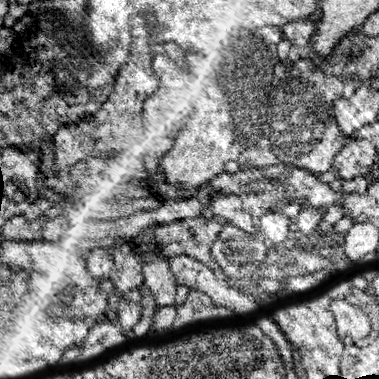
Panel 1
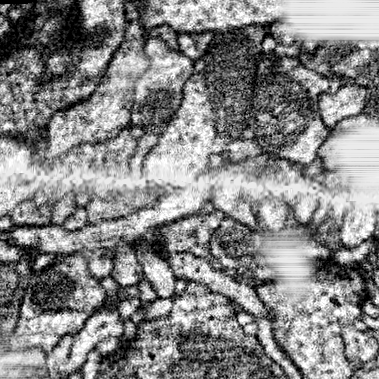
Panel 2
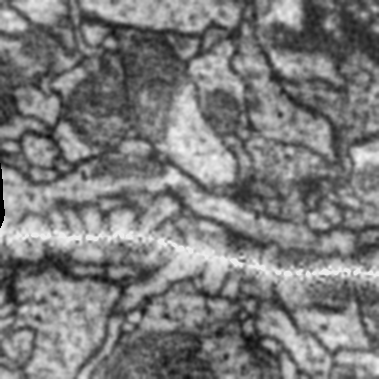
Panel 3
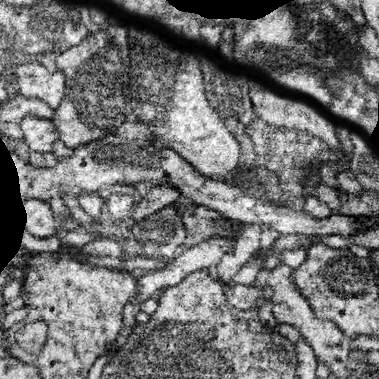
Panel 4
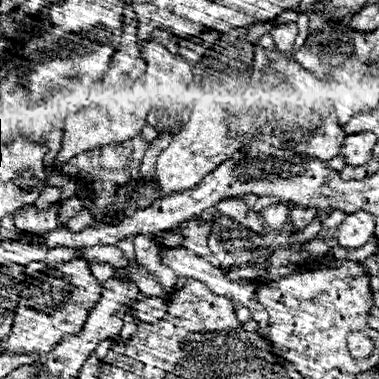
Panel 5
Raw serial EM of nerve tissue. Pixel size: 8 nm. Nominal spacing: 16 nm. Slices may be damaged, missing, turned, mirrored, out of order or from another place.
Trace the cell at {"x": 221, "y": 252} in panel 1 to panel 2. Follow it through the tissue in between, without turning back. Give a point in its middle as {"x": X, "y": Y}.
{"x": 235, "y": 245}

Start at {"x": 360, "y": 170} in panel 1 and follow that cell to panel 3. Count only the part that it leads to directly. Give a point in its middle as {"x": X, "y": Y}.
{"x": 39, "y": 151}

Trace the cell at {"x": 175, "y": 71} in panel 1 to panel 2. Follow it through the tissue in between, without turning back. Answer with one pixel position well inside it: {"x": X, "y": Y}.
{"x": 158, "y": 93}

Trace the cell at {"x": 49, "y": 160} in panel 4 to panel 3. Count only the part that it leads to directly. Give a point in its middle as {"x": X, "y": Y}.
{"x": 38, "y": 175}

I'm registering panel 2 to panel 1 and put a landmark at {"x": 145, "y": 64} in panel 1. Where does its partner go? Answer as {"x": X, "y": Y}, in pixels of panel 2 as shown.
{"x": 138, "y": 47}

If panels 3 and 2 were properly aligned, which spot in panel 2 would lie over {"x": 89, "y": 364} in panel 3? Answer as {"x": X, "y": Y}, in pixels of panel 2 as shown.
{"x": 288, "y": 365}

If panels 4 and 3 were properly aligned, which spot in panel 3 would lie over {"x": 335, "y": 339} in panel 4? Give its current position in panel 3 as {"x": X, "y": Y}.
{"x": 317, "y": 353}

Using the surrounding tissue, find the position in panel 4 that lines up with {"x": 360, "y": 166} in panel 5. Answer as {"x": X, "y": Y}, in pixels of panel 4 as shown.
{"x": 35, "y": 153}

